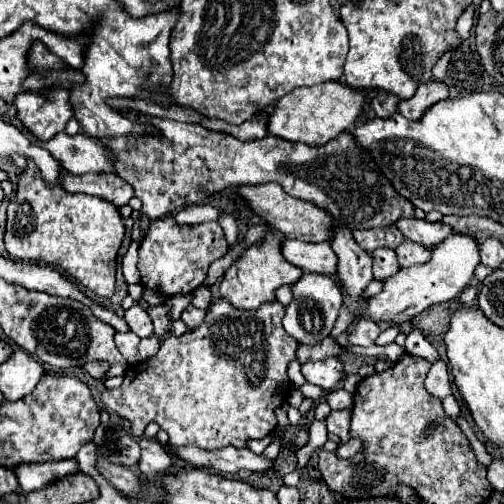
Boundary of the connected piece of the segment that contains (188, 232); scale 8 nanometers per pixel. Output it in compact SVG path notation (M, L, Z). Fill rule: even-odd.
M173 218L153 220L149 234L139 246L137 266L141 272L141 284L161 296L191 294L203 284L209 264L227 254L227 250L229 244L219 222L207 222L205 226L179 226Z

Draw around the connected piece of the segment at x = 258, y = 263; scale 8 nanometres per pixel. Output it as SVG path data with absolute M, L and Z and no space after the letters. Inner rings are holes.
M267 234L265 240L257 246L251 246L231 268L223 274L221 284L219 284L219 294L221 298L229 300L235 308L243 310L255 310L267 302L275 300L275 292L285 286L285 284L295 284L303 272L297 266L287 264L283 256L279 254L281 238L277 234Z

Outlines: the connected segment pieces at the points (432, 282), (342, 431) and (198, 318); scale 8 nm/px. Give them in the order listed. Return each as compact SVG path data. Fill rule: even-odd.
M451 234L439 246L433 248L433 256L425 264L415 264L409 268L401 268L395 276L385 278L383 292L369 298L365 314L375 322L395 322L401 324L411 320L415 314L423 312L425 308L441 302L449 302L459 296L471 282L475 268L481 264L479 242L467 234Z
M333 410L329 414L329 418L325 420L327 424L327 432L339 436L341 442L349 440L349 420L351 420L351 410Z
M189 304L189 306L185 308L185 312L183 312L181 320L187 324L187 328L189 328L189 330L195 330L195 328L199 328L199 326L203 324L205 314L207 314L207 310L199 310L199 308L195 308L195 306L191 306L191 304Z

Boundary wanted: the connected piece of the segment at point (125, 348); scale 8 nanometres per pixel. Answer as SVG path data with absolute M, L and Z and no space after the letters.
M127 332L127 334L115 334L115 344L119 348L119 352L123 354L123 358L129 362L129 364L137 364L139 362L139 342L141 338L135 336L133 332Z

